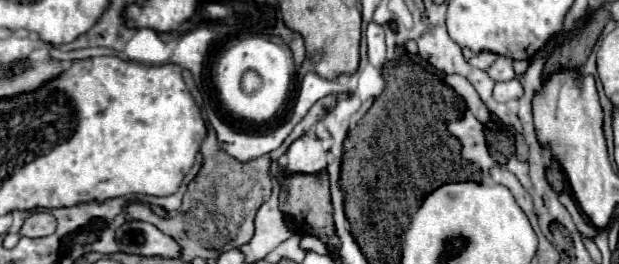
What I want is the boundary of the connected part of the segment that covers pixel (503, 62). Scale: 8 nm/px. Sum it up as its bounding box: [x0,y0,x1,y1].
[488,56,516,82]

